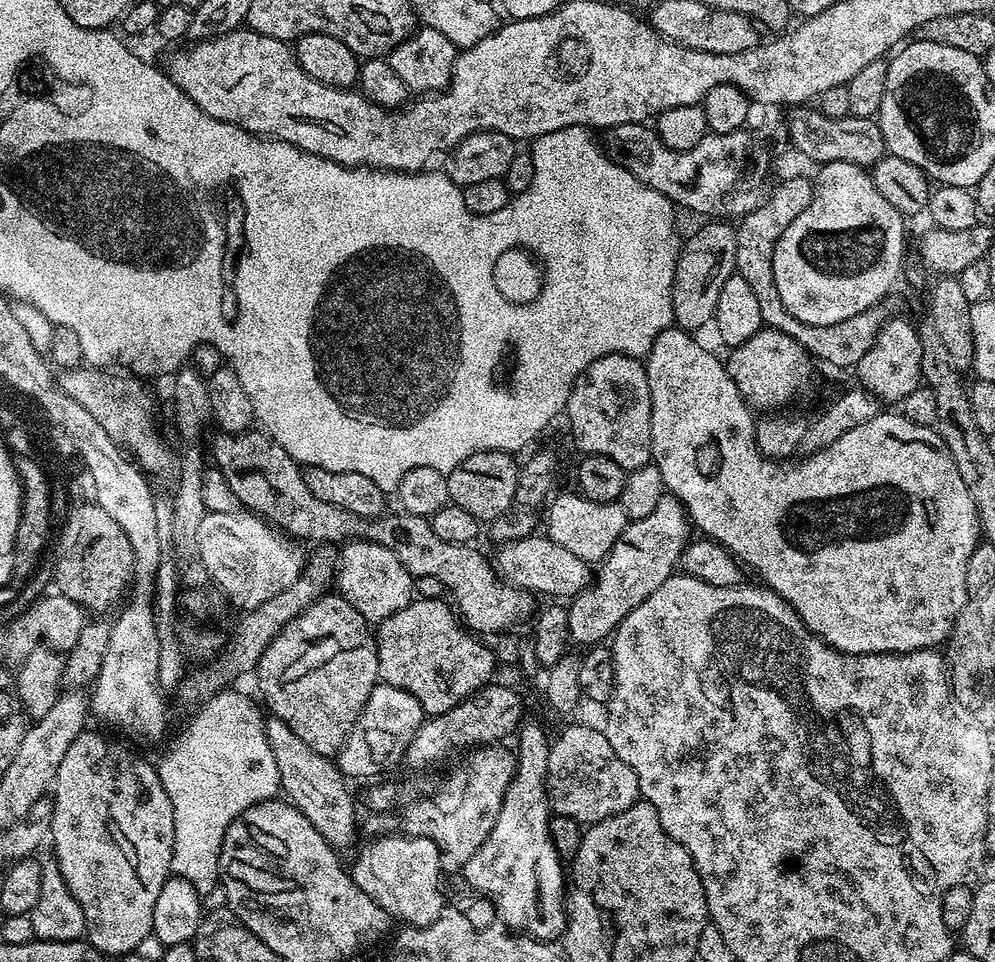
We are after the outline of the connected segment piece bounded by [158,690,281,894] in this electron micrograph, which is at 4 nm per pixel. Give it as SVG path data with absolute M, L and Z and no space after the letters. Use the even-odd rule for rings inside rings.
M225 690L219 692L214 698L210 698L206 703L199 705L195 709L196 712L192 716L192 721L184 728L184 733L176 740L176 745L169 750L164 756L164 761L159 761L158 771L160 781L166 790L166 794L172 803L172 813L174 814L174 850L172 851L172 872L177 876L181 876L186 882L190 882L190 886L194 886L196 891L201 894L207 894L212 887L217 887L220 879L220 847L222 846L222 838L226 834L226 830L230 826L230 822L234 822L234 818L238 818L245 810L255 804L261 804L264 800L277 799L278 793L281 791L280 779L278 778L278 762L274 762L274 750L270 750L270 742L266 738L266 730L264 729L265 717L260 716L260 712L256 709L256 704L248 696L243 696L237 690Z

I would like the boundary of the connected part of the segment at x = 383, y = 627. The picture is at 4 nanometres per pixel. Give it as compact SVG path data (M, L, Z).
M413 599L404 609L381 621L374 632L380 680L414 694L428 718L446 714L446 710L461 704L489 683L492 671L498 668L493 649L473 635L444 603L443 599Z

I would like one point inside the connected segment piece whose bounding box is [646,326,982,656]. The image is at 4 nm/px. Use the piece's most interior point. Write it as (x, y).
(868, 539)

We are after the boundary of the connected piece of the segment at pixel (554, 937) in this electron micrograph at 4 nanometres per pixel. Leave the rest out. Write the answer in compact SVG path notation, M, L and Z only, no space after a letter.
M525 719L519 725L520 741L514 747L516 773L506 786L506 794L502 798L502 806L498 810L498 818L494 822L494 830L486 834L486 842L474 850L470 862L462 869L462 877L476 892L492 899L496 912L500 915L499 923L505 929L516 934L523 934L535 940L556 942L563 937L566 917L566 868L562 857L554 850L554 842L550 842L550 809L548 807L548 763L550 762L550 736L544 733L542 725L534 720Z

